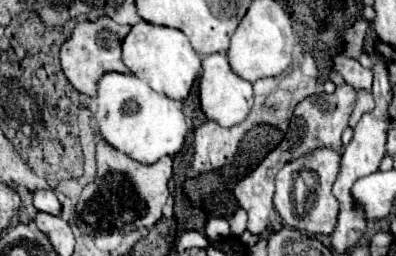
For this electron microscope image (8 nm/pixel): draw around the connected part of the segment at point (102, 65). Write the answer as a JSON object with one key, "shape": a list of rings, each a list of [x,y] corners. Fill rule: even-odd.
{"shape":[[[102,16],[96,22],[84,20],[76,24],[70,38],[60,48],[60,62],[66,78],[80,94],[96,98],[96,84],[100,76],[104,76],[104,72],[120,72],[120,74],[130,72],[122,62],[122,40],[126,38],[128,32],[130,26],[120,26],[108,16]]]}

